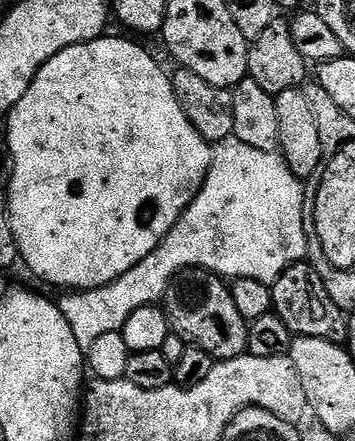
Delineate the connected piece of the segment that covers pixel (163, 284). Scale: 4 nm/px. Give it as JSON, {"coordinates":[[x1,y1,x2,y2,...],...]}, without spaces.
{"coordinates":[[235,135,219,142,215,146,212,169,206,175,202,191,198,191,198,195,190,203,190,207,186,207,178,223,174,223,166,239,162,239,162,243,158,243,158,247,150,251,150,255,146,255,142,263,130,267,126,275,114,279,109,285,70,291,64,298,59,298,60,310,62,315,66,315,66,323,70,323,70,331,74,331,74,339,78,339,78,347,88,351,102,335,121,332,126,319,130,319,130,315,134,315,138,307,160,305,174,278,189,267,206,269,225,279,258,279,258,283,272,286,280,278,282,271,307,258,307,239,302,221,305,200,305,182,296,177,294,171,290,171,279,152,258,151,255,147,242,143,242,139]]}

